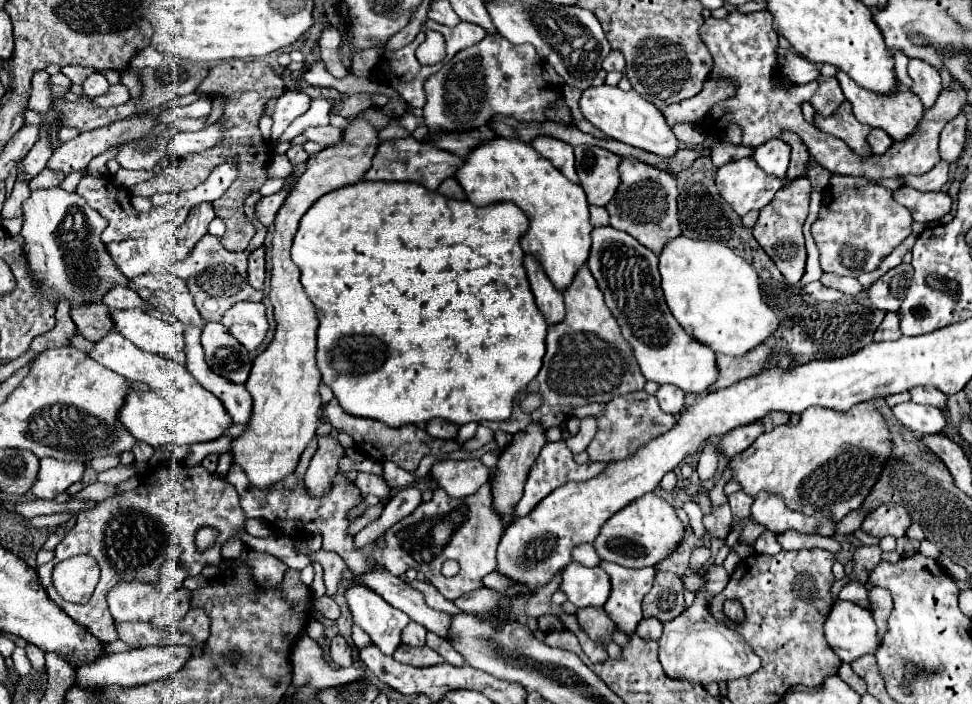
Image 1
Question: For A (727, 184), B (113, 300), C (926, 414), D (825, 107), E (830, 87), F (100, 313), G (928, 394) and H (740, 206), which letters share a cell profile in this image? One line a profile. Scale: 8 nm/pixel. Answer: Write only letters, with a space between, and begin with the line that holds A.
A H
B
C
D E
F
G

